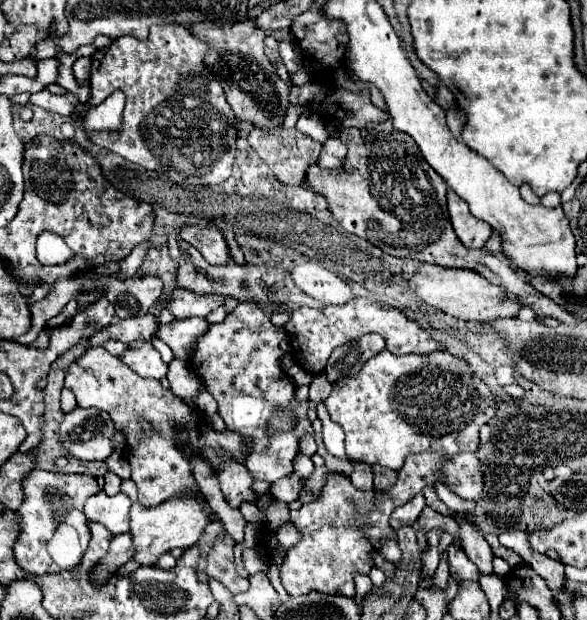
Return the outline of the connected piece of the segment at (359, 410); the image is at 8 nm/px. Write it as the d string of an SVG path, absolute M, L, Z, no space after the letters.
M387 349L369 359L359 373L341 377L331 395L325 399L327 411L335 423L339 423L347 435L345 447L351 461L379 463L383 467L399 471L407 455L437 451L445 457L453 457L463 451L479 449L479 429L485 425L497 407L495 395L487 383L479 379L467 361L453 357L449 351L437 351L431 355L393 355Z

